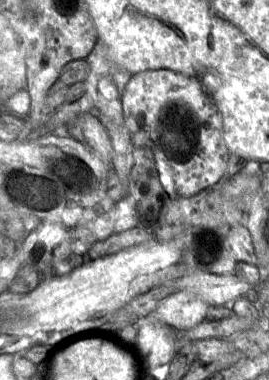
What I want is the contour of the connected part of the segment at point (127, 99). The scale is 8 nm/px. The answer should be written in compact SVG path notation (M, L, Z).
M168 69L146 70L133 74L131 75L127 85L125 86L122 95L122 108L123 108L124 124L127 127L130 134L133 135L138 132L147 133L149 135L149 138L155 144L155 146L158 147L165 155L173 171L173 178L176 185L177 196L191 197L193 195L198 194L200 191L205 190L206 188L211 187L221 182L223 179L227 178L226 177L227 161L230 154L232 153L228 150L223 137L221 113L217 107L217 104L211 97L211 95L207 92L207 90L204 88L204 86L198 79Z

